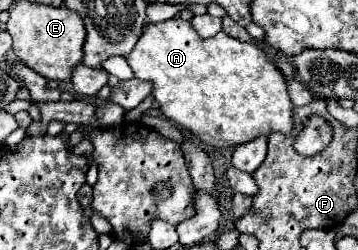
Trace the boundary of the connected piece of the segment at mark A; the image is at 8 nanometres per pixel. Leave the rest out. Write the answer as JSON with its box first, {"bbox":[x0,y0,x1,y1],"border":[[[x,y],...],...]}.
{"bbox":[125,18,293,148],"border":[[[171,18],[167,22],[147,24],[125,60],[131,66],[135,78],[153,82],[153,98],[159,102],[161,114],[187,130],[191,136],[199,138],[203,144],[213,148],[239,146],[261,134],[289,134],[293,130],[293,106],[289,104],[285,78],[255,44],[239,42],[225,32],[219,32],[213,38],[201,38],[187,20]]]}

